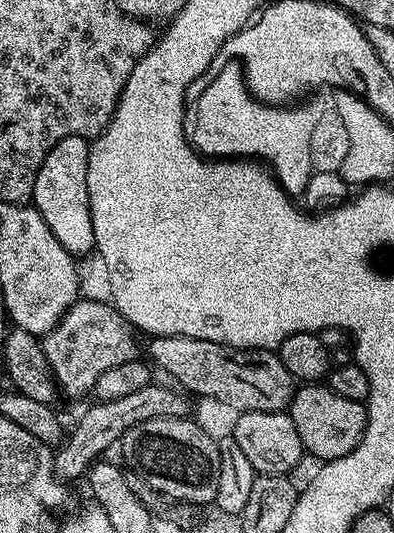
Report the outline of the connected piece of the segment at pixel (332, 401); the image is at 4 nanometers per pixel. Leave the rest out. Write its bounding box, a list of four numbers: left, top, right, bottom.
[289,383,367,462]

